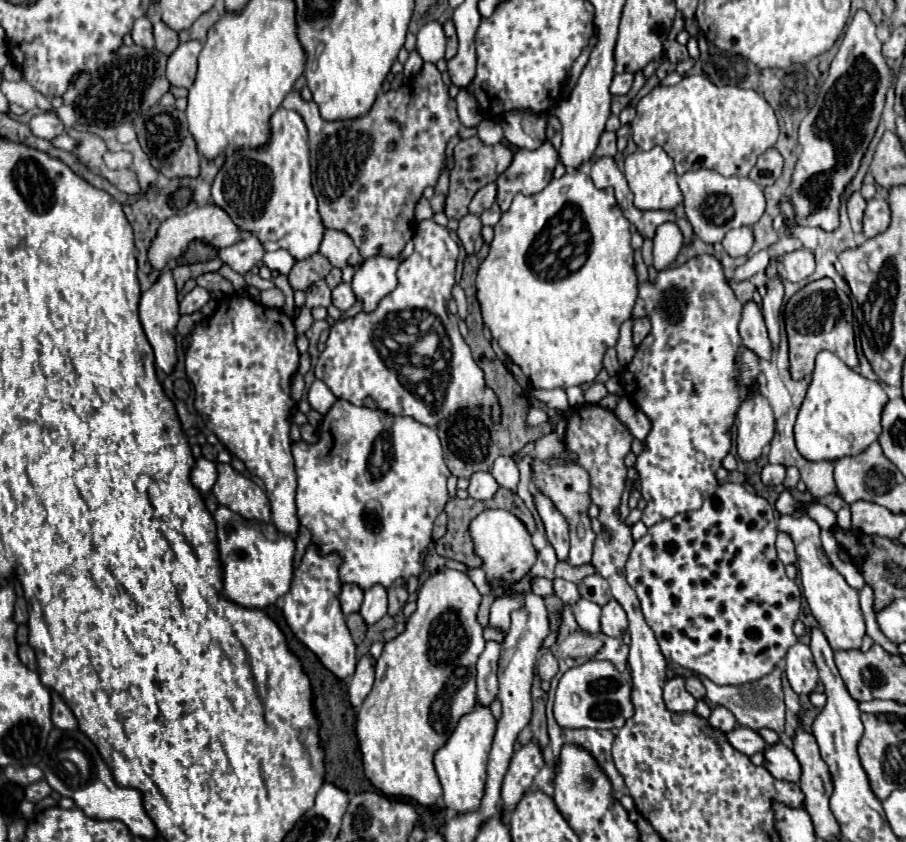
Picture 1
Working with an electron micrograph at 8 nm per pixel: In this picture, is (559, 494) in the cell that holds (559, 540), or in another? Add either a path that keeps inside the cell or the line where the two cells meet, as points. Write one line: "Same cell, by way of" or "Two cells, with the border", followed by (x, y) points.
Two cells, with the border (540, 493), (541, 497), (548, 497), (549, 501), (553, 502), (556, 510), (560, 512), (561, 517), (564, 517), (564, 520), (568, 523), (568, 558)

